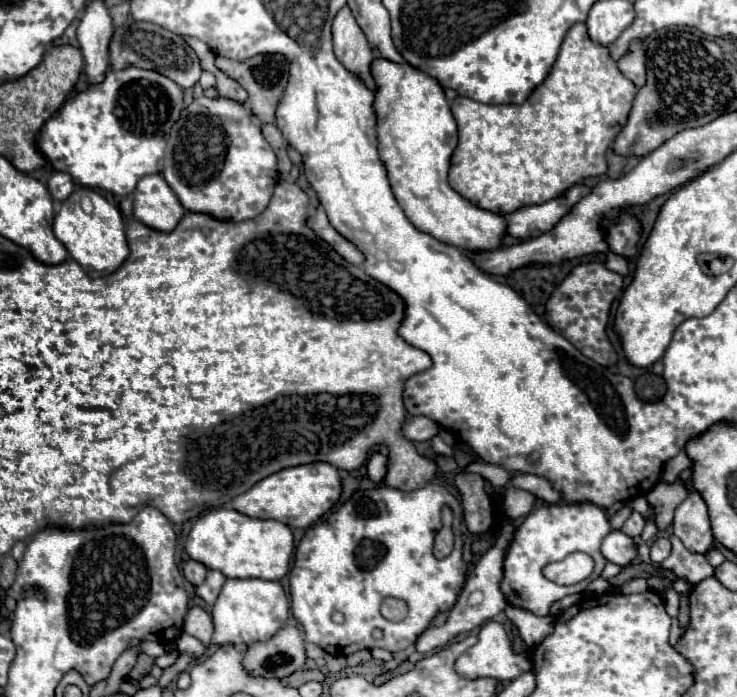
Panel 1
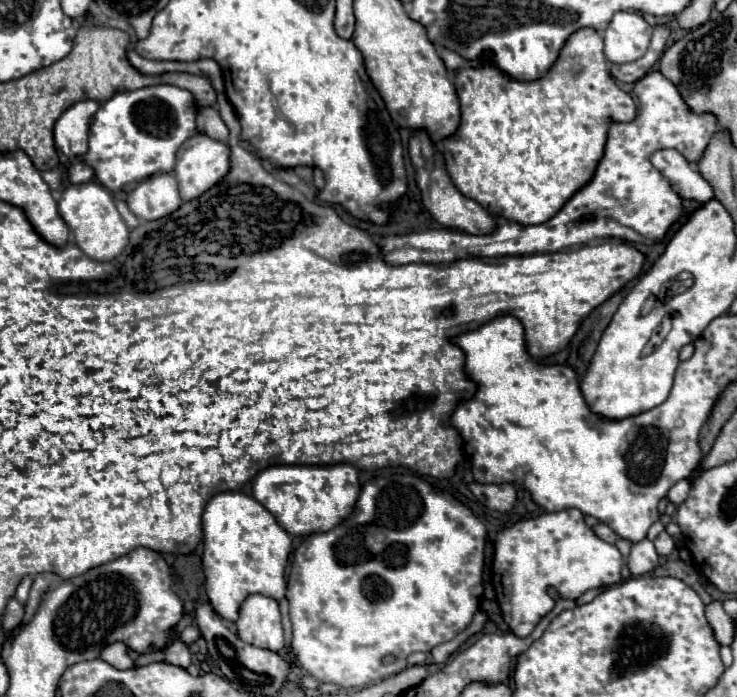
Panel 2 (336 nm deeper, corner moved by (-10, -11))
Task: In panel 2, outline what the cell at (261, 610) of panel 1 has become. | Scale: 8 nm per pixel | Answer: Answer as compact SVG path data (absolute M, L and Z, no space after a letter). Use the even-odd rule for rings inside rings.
M264 594L248 596L240 606L236 632L246 644L280 652L284 648L284 630L278 602Z

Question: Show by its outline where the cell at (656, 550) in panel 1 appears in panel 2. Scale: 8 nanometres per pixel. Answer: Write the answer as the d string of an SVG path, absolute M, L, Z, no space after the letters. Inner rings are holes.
M660 532L658 538L654 540L654 546L656 546L656 552L658 552L660 556L670 556L672 550L676 548L676 544L674 544L672 536L668 536L668 532Z

